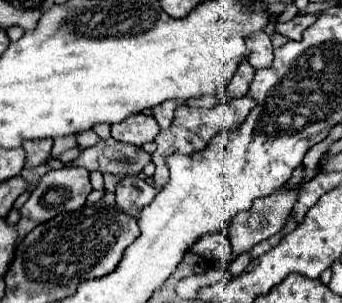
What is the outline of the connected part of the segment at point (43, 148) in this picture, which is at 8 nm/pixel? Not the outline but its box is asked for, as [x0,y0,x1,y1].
[24,139,52,169]

